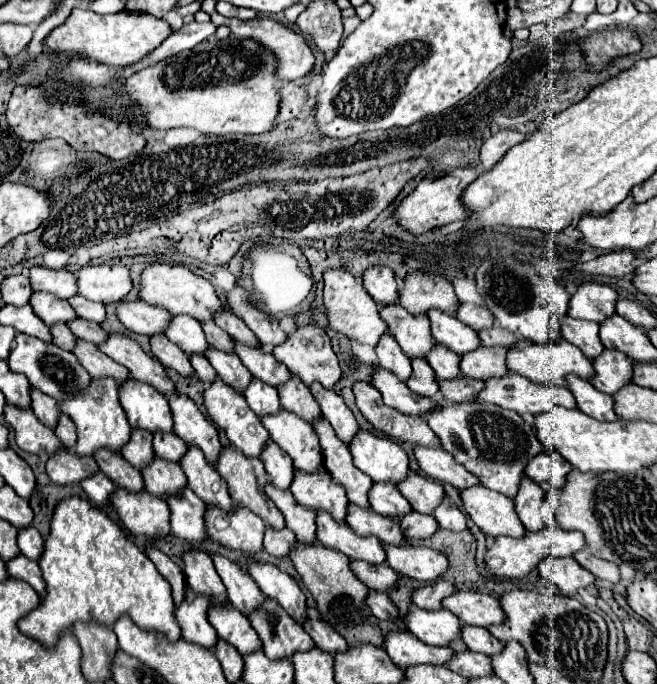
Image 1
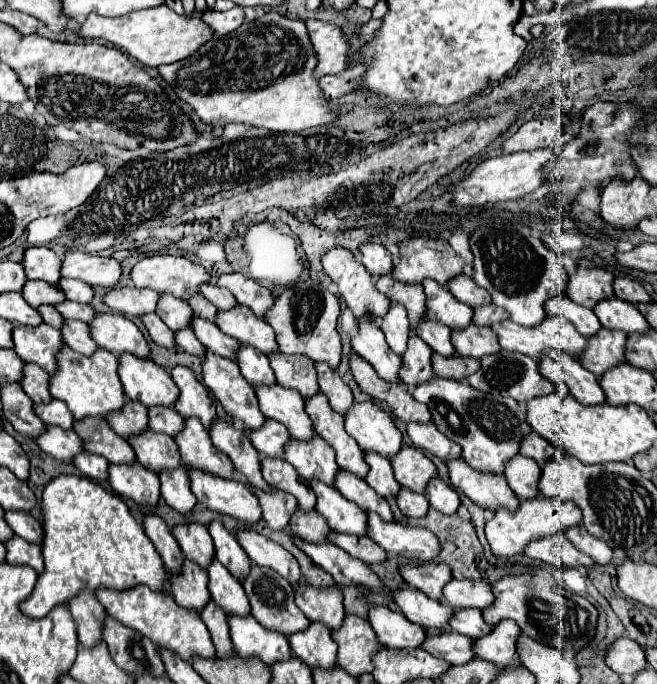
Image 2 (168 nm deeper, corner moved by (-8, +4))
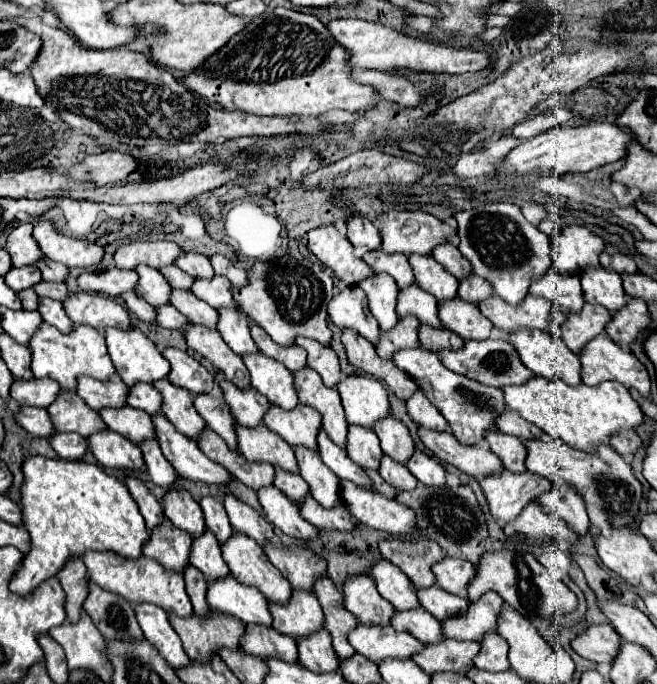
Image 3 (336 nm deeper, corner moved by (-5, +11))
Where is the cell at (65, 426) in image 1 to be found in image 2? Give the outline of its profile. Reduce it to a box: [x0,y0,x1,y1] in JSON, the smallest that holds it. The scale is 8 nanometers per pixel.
[34,398,74,430]

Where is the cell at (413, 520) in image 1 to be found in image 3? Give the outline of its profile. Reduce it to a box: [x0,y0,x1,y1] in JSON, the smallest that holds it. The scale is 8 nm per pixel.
[379,455,417,491]

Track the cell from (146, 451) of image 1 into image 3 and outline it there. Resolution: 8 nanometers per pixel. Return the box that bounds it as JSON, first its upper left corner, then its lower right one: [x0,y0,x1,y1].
[77,377,129,411]

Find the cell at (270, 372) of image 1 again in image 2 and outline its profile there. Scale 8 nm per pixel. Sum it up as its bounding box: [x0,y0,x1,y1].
[214,304,276,354]

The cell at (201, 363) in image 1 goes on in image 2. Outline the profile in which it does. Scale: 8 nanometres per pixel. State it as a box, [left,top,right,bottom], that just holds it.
[176,328,204,356]

